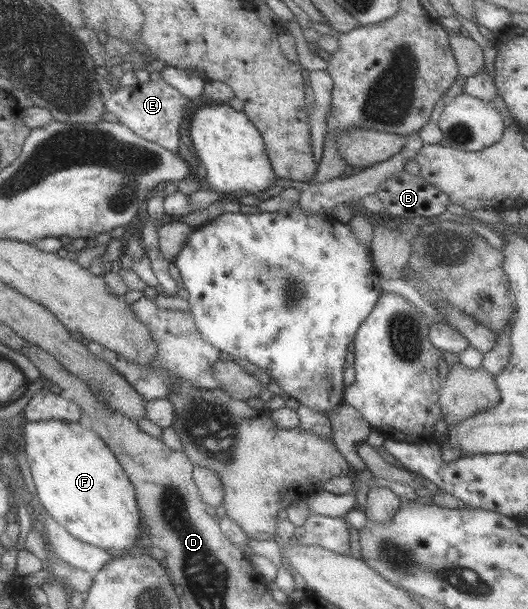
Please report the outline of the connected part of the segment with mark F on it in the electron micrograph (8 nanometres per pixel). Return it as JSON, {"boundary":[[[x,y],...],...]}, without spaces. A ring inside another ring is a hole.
{"boundary":[[[60,419],[26,421],[21,429],[22,449],[27,455],[38,496],[47,513],[71,535],[85,543],[119,554],[132,548],[143,524],[136,491],[116,455],[97,432],[93,428],[83,427],[79,420]]]}

